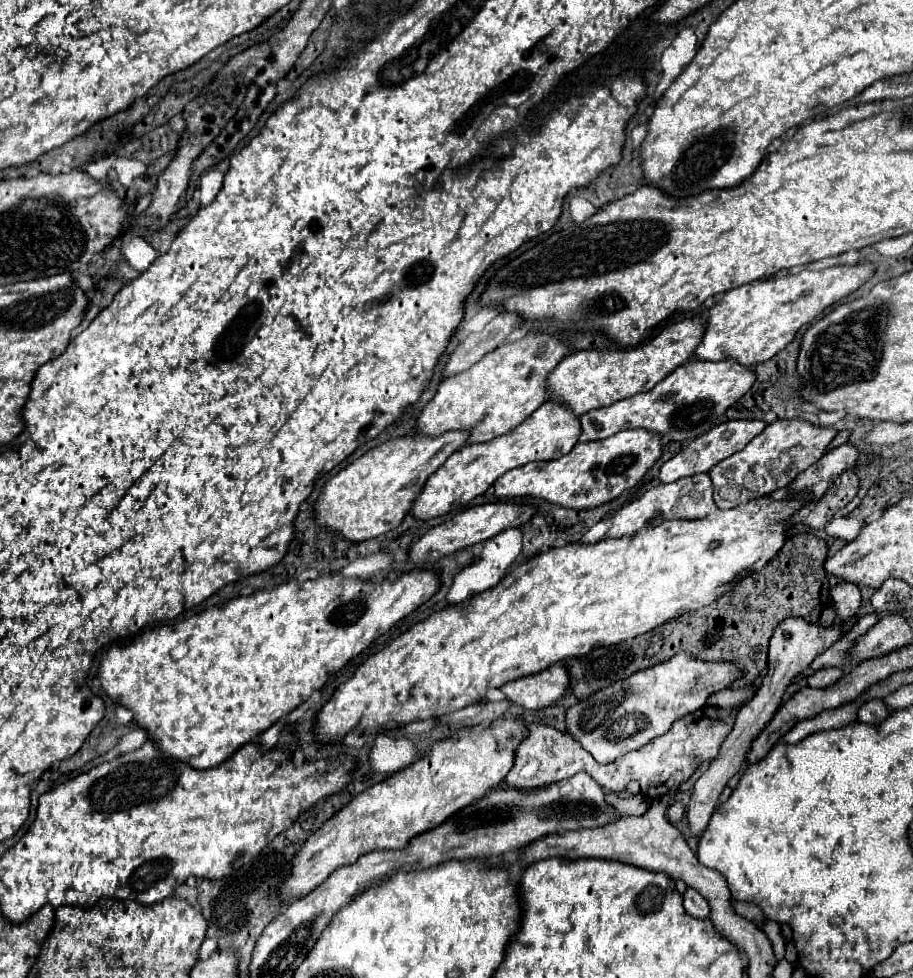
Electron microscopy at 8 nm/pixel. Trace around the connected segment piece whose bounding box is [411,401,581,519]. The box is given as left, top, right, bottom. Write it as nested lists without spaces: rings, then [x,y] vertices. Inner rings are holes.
[[[545,401],[535,413],[531,413],[519,427],[499,435],[485,443],[465,445],[453,453],[443,467],[439,467],[425,483],[421,495],[415,499],[411,515],[417,519],[433,519],[437,515],[447,515],[453,509],[465,507],[477,495],[483,495],[503,473],[521,467],[529,461],[549,461],[557,459],[573,449],[581,435],[581,421],[559,401]]]

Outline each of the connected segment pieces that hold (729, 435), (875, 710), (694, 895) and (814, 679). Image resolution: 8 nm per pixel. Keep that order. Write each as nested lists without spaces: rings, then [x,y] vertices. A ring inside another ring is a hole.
[[[739,419],[739,421],[725,421],[709,431],[705,431],[703,435],[695,437],[689,445],[685,445],[673,459],[669,459],[663,467],[661,467],[661,473],[659,473],[659,479],[663,483],[671,483],[671,481],[677,481],[681,477],[687,477],[687,475],[697,475],[697,473],[709,473],[713,465],[717,465],[719,461],[731,457],[733,453],[741,451],[753,437],[757,437],[765,425],[765,421],[759,421],[759,419],[753,419],[753,421],[747,421],[747,419]]]
[[[873,699],[873,701],[867,701],[859,707],[859,713],[857,713],[857,721],[861,723],[881,723],[885,717],[889,715],[889,709],[887,705],[883,703],[883,699]]]
[[[691,887],[683,895],[683,905],[685,905],[687,913],[693,915],[693,917],[697,917],[697,919],[707,919],[709,913],[711,913],[707,899],[699,891],[695,891]]]
[[[831,667],[831,669],[821,669],[821,671],[813,673],[807,681],[809,681],[809,687],[813,687],[813,689],[823,689],[823,687],[833,685],[841,675],[843,675],[841,669]]]

